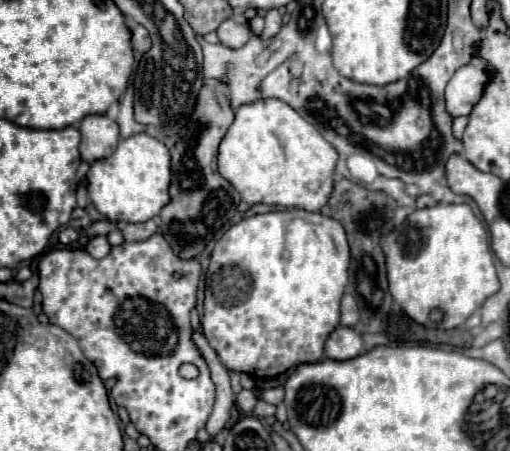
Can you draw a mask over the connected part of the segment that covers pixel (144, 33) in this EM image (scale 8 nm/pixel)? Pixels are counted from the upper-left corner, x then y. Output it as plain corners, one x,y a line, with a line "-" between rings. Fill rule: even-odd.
134,24
132,28
132,46
134,46
134,50
138,50
138,52
146,52
146,50
150,50
150,36
148,36
148,30
144,28
144,26
140,26
140,24

